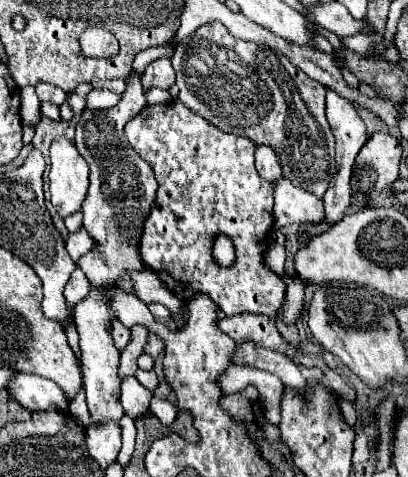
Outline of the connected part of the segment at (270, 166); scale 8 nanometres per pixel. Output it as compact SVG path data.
M257 145L257 151L255 151L255 165L257 165L257 171L263 179L267 179L269 183L277 181L281 177L281 167L277 163L277 157L275 157L275 151L267 145Z

